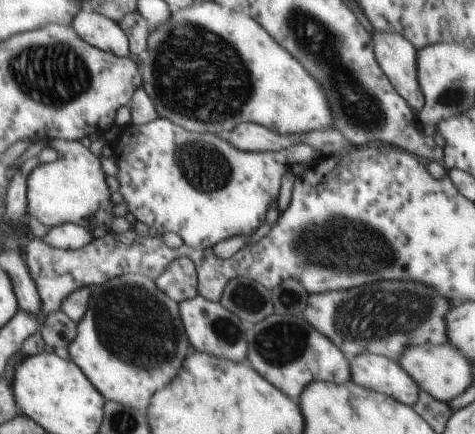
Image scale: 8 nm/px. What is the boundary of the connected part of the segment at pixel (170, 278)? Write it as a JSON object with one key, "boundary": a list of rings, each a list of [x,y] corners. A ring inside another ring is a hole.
{"boundary":[[[187,257],[173,259],[171,267],[167,268],[156,282],[156,287],[163,291],[165,296],[178,302],[197,295],[196,286],[196,272]]]}

